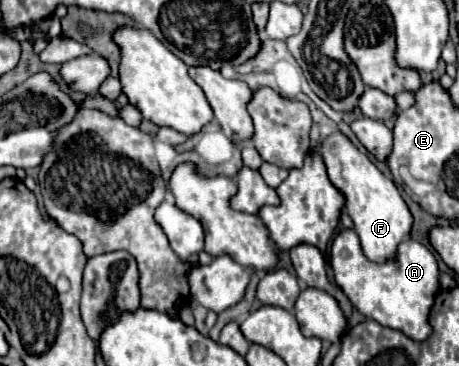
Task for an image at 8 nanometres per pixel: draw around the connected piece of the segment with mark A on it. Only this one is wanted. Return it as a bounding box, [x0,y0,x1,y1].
[330,231,440,341]

